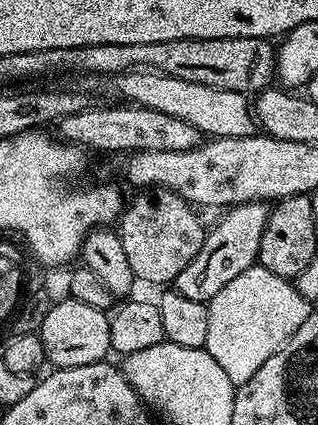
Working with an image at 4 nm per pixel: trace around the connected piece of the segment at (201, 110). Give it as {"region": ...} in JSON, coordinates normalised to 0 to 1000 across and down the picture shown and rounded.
{"region":[[[421,165],[352,181],[349,198],[384,238],[437,245],[450,254],[538,268],[538,278],[575,278],[601,287],[648,322],[789,320],[802,311],[802,266],[774,219],[739,212],[689,212],[676,202],[638,202],[613,193],[575,193],[575,184],[538,184],[497,169]]]}

